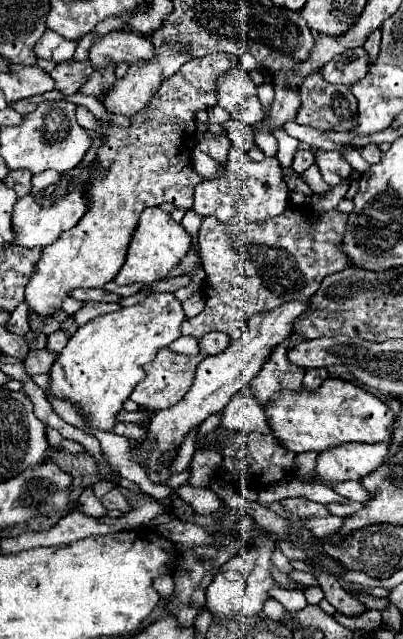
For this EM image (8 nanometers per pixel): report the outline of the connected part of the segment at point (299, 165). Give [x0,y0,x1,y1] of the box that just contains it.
[292,150,314,172]

